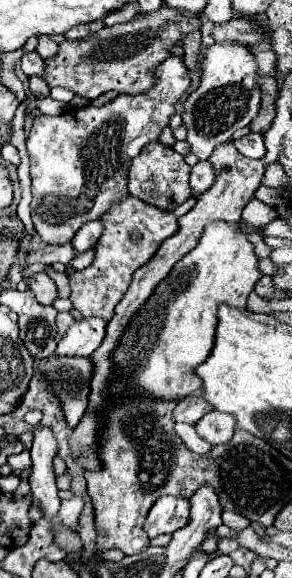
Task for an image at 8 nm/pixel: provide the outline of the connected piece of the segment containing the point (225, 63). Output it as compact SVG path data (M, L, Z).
M227 40L227 42L217 42L217 44L209 46L205 50L203 60L201 60L201 70L203 70L201 86L187 98L181 116L183 116L185 128L187 128L187 142L191 144L191 152L199 160L207 160L219 144L231 140L231 136L239 128L245 128L259 114L259 108L261 108L261 88L259 88L259 82L257 82L259 66L257 66L255 54L245 44L239 44L239 42L229 42Z

